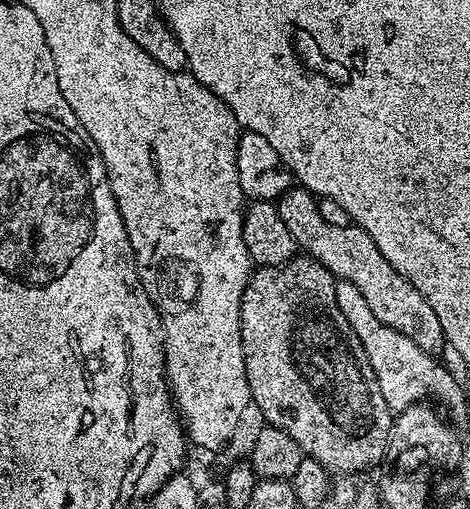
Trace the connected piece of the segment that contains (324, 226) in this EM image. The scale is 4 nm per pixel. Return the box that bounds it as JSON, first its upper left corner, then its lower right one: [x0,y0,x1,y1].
[277,187,384,285]

